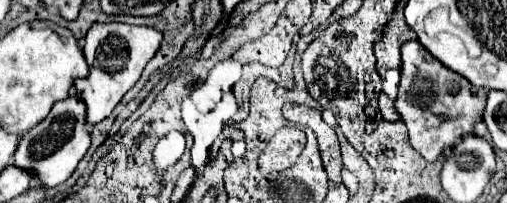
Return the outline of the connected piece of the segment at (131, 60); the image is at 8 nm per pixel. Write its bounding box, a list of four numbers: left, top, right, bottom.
[73,23,163,125]

